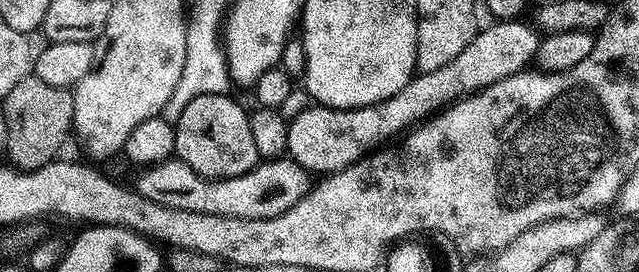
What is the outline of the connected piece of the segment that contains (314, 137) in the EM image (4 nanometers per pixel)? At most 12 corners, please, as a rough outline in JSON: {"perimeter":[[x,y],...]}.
{"perimeter":[[497,19],[391,99],[310,104],[288,156],[338,173],[457,98],[522,72],[541,48],[525,19]]}

